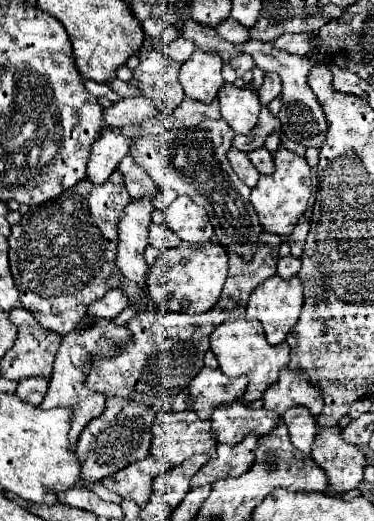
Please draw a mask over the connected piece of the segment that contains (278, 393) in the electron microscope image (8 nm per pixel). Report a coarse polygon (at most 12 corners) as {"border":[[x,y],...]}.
{"border":[[289,366],[265,390],[263,408],[283,414],[307,406],[323,410],[319,390]]}

